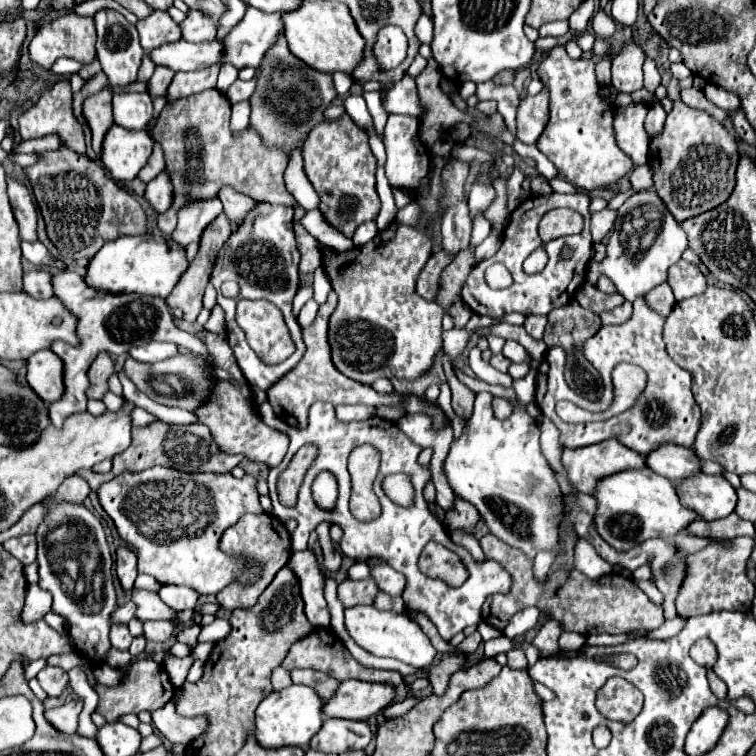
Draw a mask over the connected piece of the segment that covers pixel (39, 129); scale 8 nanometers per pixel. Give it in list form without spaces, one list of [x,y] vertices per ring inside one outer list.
[[[60,80],[56,82],[50,90],[46,90],[38,102],[34,106],[30,106],[24,114],[20,114],[18,118],[18,134],[22,136],[22,140],[30,140],[30,138],[42,138],[46,134],[58,134],[68,148],[76,150],[76,152],[84,152],[84,130],[82,124],[76,120],[76,116],[72,114],[72,90],[70,90],[70,82],[68,80]]]

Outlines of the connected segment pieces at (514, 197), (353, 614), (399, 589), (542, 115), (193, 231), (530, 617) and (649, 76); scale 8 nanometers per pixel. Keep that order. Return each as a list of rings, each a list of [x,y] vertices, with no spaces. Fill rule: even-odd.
[[[514,166],[512,174],[510,174],[510,178],[508,178],[508,210],[510,210],[510,212],[518,206],[520,184],[522,184],[522,180],[524,180],[524,178],[526,178],[526,174],[524,174],[518,166]]]
[[[354,606],[354,608],[346,608],[344,616],[346,616],[346,628],[354,638],[354,642],[364,650],[372,652],[374,656],[396,658],[414,668],[428,668],[434,662],[436,656],[434,646],[430,644],[428,636],[420,630],[420,626],[408,618],[408,614],[380,612],[372,606]]]
[[[378,564],[378,566],[372,566],[372,578],[376,580],[378,588],[390,596],[400,596],[404,592],[404,586],[406,586],[406,580],[404,580],[404,574],[396,572],[392,566],[388,564]]]
[[[544,88],[536,96],[528,96],[518,106],[516,136],[524,144],[536,144],[548,124],[548,90]]]
[[[218,198],[188,202],[178,211],[178,224],[172,232],[172,240],[180,246],[188,246],[190,242],[198,242],[204,228],[222,214],[222,202]]]
[[[524,608],[508,620],[508,624],[504,628],[504,636],[518,638],[518,636],[526,634],[528,630],[532,630],[538,622],[540,622],[540,610],[538,608]]]
[[[647,57],[643,64],[643,71],[644,88],[649,92],[654,93],[661,83],[661,76],[654,60]]]

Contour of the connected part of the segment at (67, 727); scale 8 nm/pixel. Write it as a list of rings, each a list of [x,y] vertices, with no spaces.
[[[67,702],[64,706],[46,710],[48,722],[52,726],[56,726],[60,732],[66,732],[66,734],[74,734],[76,732],[76,728],[78,728],[78,714],[80,714],[80,708],[76,708],[74,702]]]

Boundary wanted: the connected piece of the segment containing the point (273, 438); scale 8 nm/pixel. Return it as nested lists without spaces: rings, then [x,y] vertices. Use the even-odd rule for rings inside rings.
[[[220,380],[214,388],[212,402],[198,408],[196,414],[200,416],[200,422],[210,428],[220,450],[224,450],[228,454],[244,454],[246,458],[250,458],[254,462],[264,462],[274,468],[286,456],[290,438],[288,438],[288,434],[266,426],[262,422],[262,418],[254,412],[252,402],[254,402],[254,398],[252,398],[252,392],[246,384],[238,390],[232,384],[228,384],[226,380]]]

